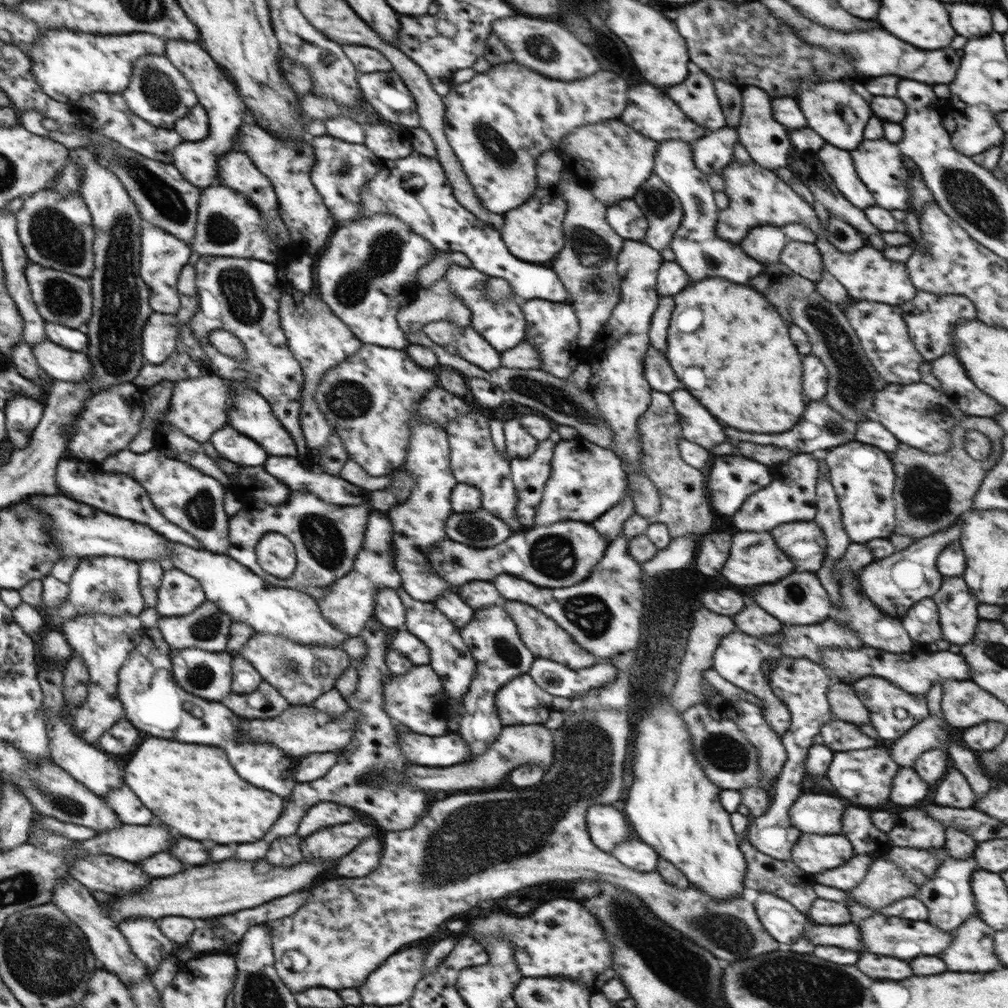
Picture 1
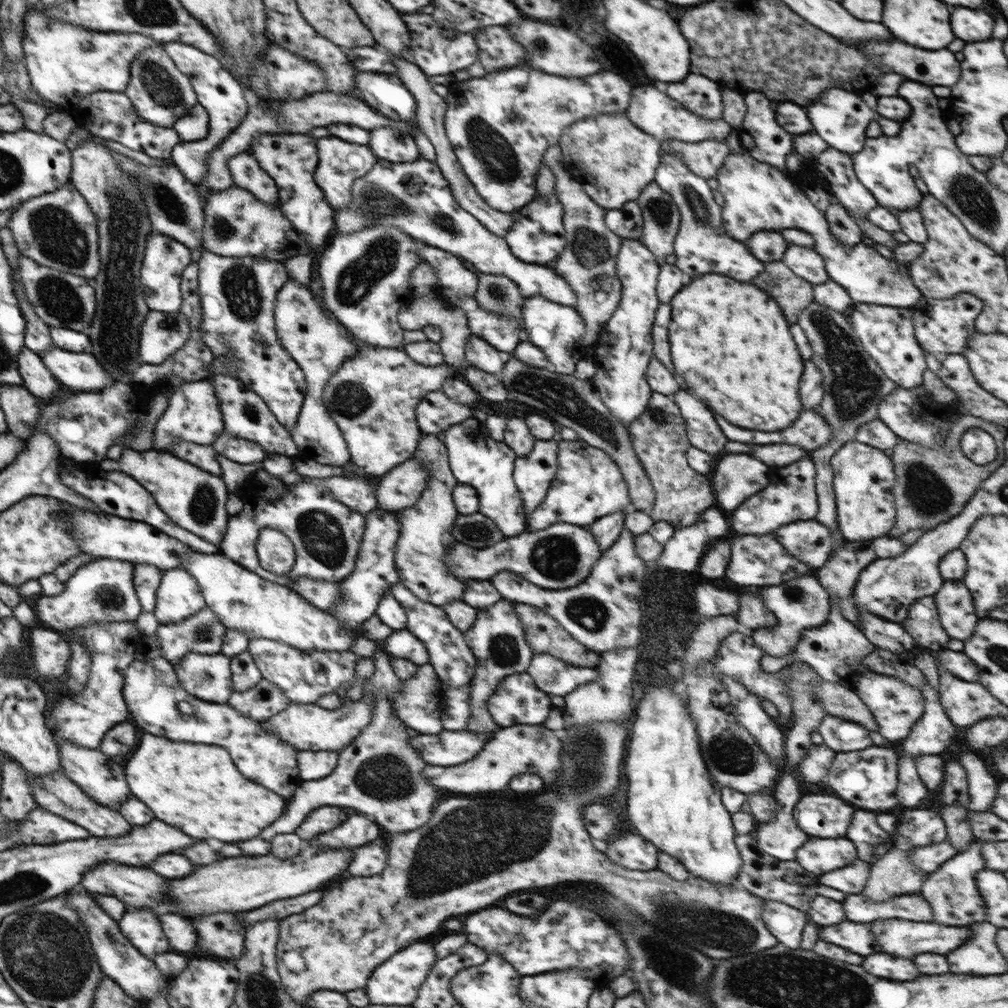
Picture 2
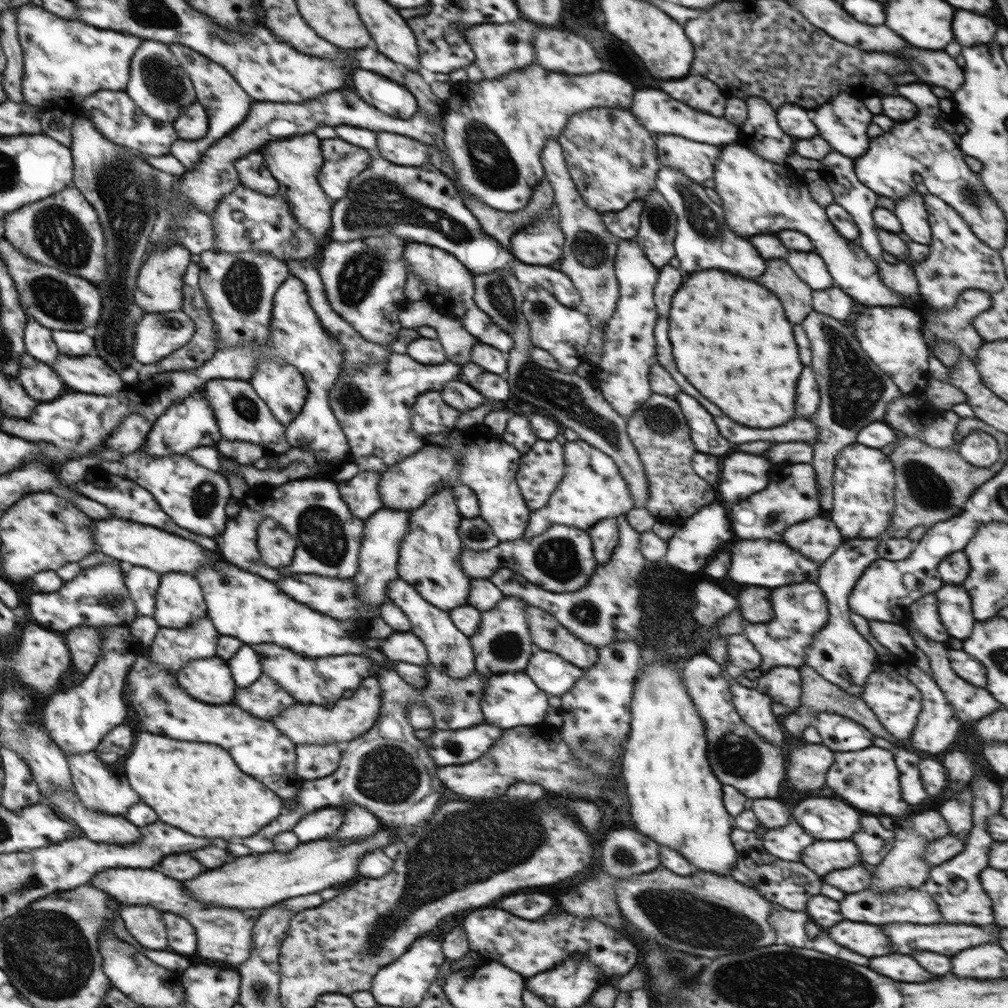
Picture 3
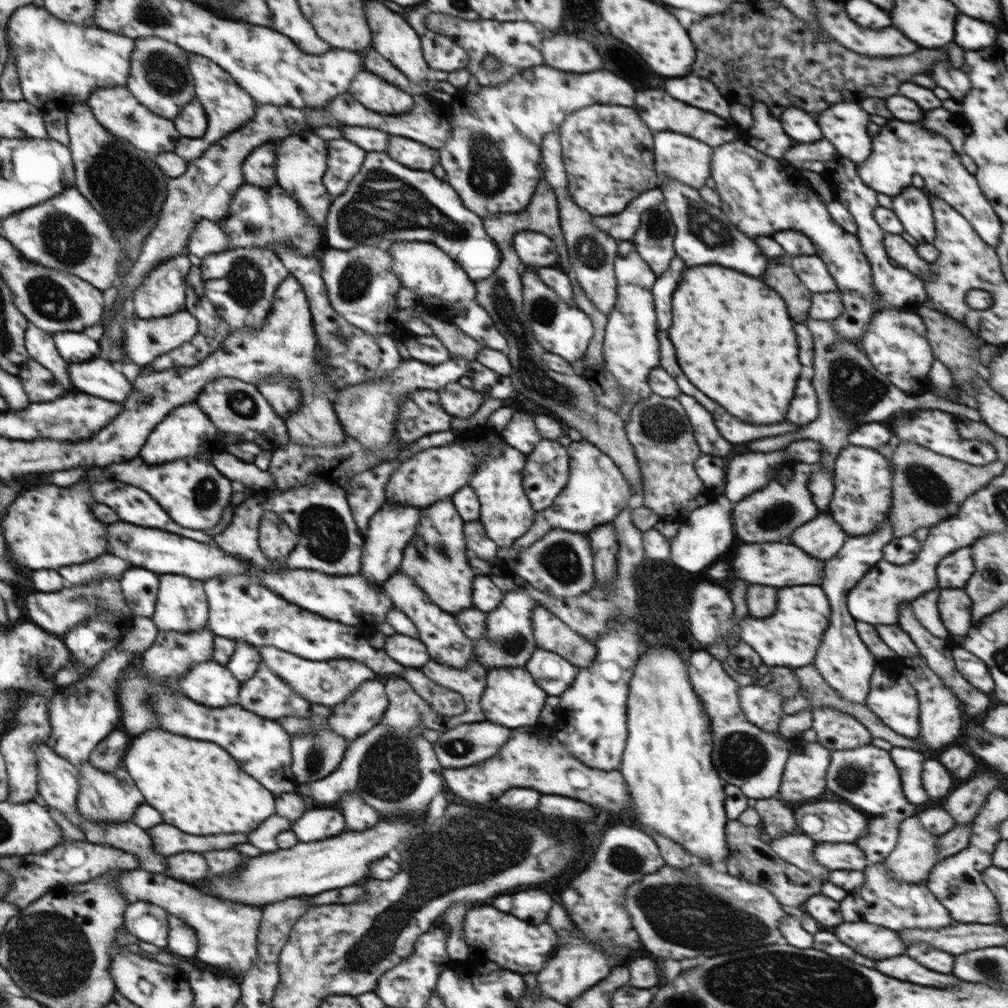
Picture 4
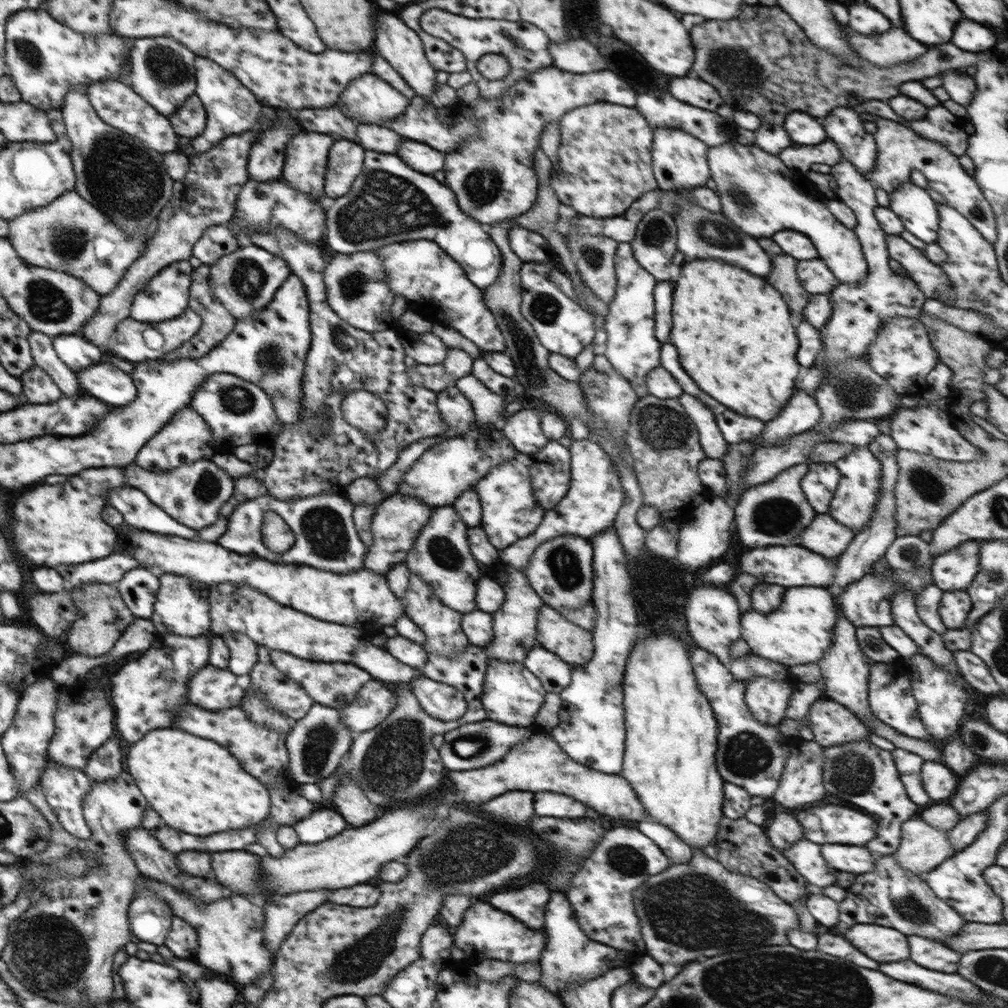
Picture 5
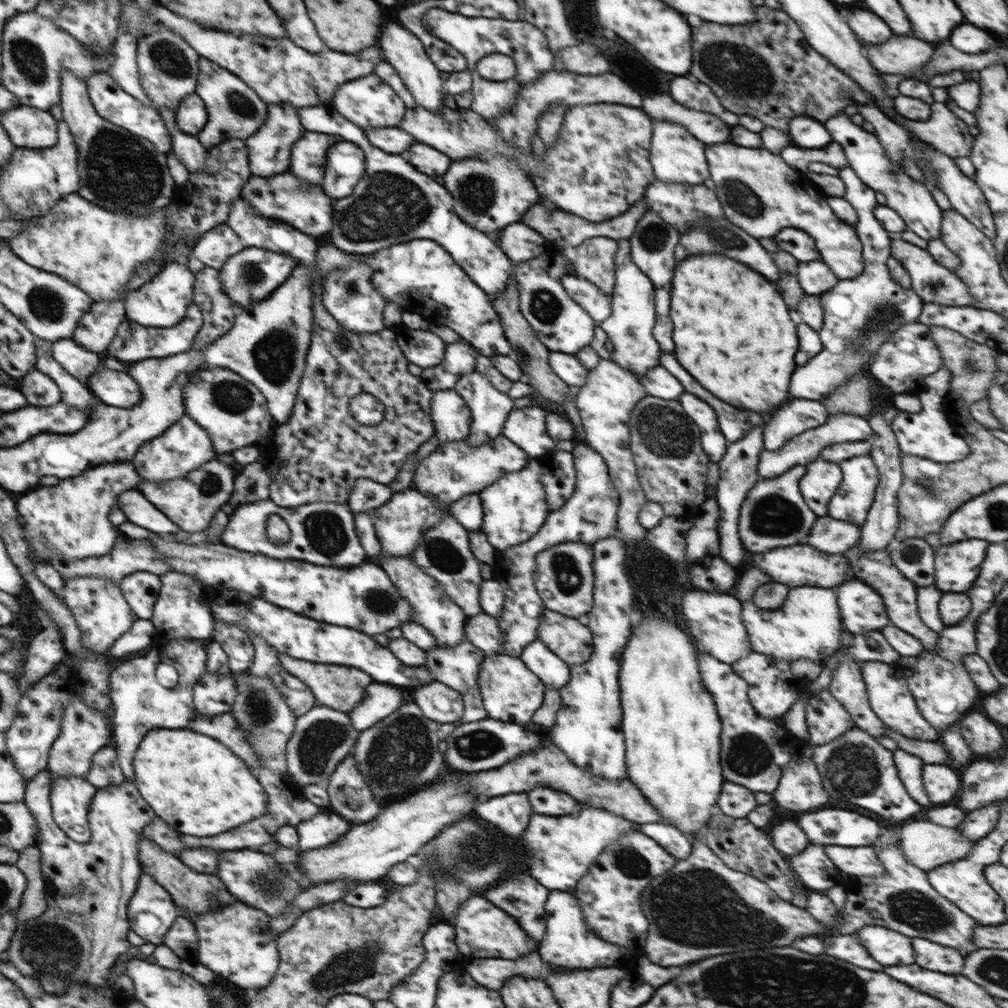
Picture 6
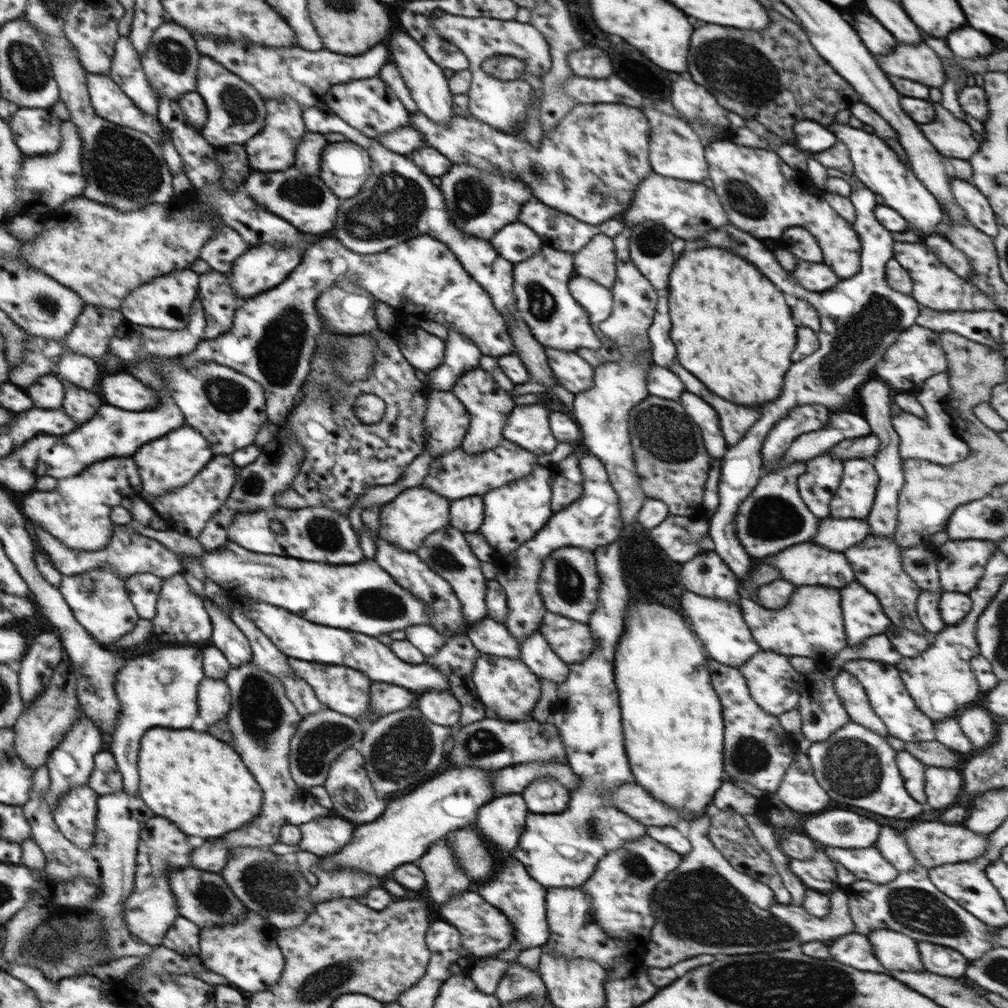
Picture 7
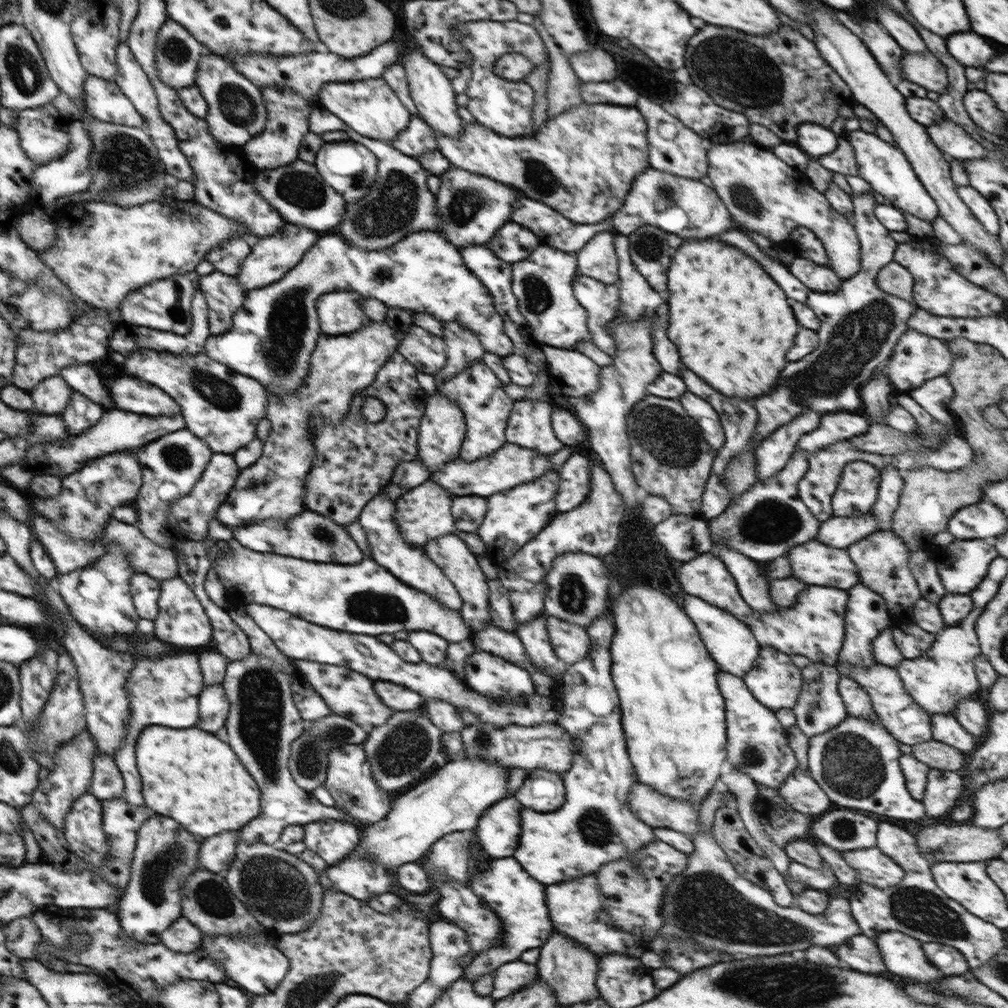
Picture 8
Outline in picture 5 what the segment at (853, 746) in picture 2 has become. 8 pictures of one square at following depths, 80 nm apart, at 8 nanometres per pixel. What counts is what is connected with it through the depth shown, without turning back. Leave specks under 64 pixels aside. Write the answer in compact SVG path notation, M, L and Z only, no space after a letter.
M819 697L810 707L808 718L813 740L821 747L866 740L870 734L870 730L856 715L829 697Z

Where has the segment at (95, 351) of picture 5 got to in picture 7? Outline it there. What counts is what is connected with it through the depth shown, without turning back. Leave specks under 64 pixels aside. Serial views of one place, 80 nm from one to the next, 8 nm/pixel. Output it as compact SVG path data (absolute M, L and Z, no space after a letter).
M68 351L58 362L56 370L68 382L72 382L80 388L86 388L101 397L99 391L100 372L92 358Z

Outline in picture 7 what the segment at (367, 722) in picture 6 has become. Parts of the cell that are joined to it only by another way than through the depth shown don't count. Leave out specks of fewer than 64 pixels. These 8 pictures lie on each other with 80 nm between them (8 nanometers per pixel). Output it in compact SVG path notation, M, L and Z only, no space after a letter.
M371 684L370 702L372 713L379 717L392 714L416 705L414 692L394 684Z

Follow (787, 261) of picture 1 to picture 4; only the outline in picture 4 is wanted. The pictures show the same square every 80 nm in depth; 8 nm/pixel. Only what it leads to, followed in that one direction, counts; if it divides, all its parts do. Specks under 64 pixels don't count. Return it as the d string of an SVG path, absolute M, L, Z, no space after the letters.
M815 254L812 256L795 256L791 260L798 278L806 288L811 290L812 294L838 290L834 277L819 256Z

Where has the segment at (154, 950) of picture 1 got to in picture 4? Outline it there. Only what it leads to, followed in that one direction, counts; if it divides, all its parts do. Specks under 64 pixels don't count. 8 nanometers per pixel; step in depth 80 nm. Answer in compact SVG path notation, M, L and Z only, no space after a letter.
M146 901L127 905L124 912L125 928L138 941L153 944L163 950L167 947L169 913Z

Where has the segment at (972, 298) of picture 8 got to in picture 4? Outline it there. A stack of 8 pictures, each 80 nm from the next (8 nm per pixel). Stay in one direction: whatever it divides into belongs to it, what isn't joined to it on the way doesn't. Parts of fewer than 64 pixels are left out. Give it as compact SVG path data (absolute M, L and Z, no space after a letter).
M890 233L884 234L883 243L890 258L898 262L925 283L931 279L931 268L929 262L920 258L914 246L902 239L900 235Z

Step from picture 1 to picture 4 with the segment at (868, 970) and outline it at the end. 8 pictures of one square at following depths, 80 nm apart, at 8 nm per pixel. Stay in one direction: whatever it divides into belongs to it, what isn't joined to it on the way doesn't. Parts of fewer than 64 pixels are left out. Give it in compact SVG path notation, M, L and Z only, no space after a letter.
M894 956L888 960L878 960L876 970L886 976L892 976L892 978L898 978L904 982L912 982L912 984L920 984L920 986L936 986L936 988L956 986L954 976L930 972L928 968L922 968L920 964L916 964L916 960L912 960L908 956Z

